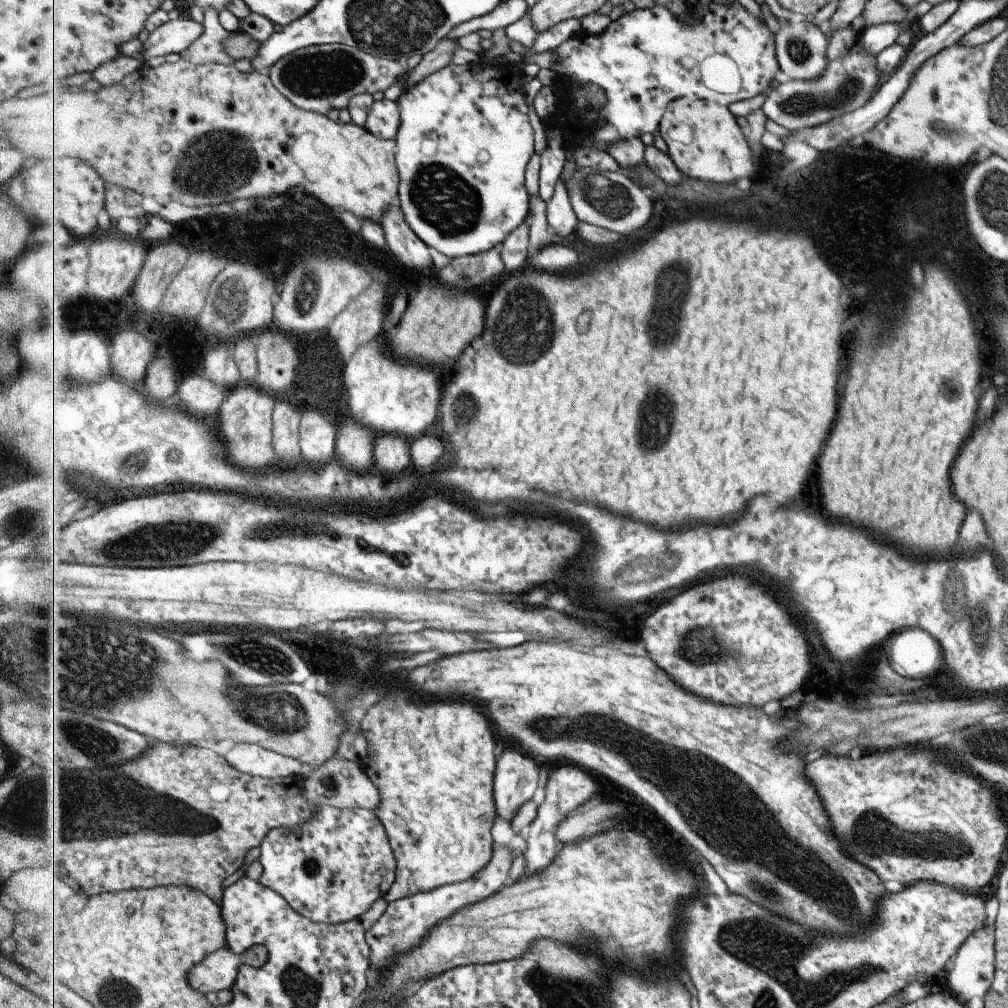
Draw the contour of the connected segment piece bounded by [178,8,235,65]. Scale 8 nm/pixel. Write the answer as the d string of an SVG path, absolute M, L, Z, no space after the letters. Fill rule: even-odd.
M205 8L203 22L206 32L193 46L179 52L179 58L195 64L235 64L235 59L225 50L225 40L231 32L219 22L219 10Z

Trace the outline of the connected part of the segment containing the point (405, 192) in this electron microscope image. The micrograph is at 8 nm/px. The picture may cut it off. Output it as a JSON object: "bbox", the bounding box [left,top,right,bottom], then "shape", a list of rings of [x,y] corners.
{"bbox":[396,63,535,259],"shape":[[[451,63],[404,91],[397,101],[403,118],[396,138],[401,210],[429,246],[452,259],[483,254],[504,243],[531,215],[526,172],[534,157],[535,134],[524,80],[520,66]]]}

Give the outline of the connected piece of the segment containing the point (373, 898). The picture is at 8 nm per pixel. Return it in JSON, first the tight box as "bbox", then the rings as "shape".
{"bbox":[259,805,398,924],"shape":[[[319,805],[315,817],[300,830],[271,830],[260,850],[259,861],[264,872],[259,882],[282,894],[299,914],[316,923],[341,924],[361,918],[375,906],[375,902],[390,892],[396,881],[398,859],[390,843],[390,834],[372,809],[339,809]]]}

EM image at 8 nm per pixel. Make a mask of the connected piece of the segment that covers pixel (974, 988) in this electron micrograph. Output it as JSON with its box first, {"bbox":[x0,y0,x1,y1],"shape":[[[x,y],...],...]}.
{"bbox":[943,922,995,1003],"shape":[[[985,922],[979,930],[971,932],[965,938],[957,952],[945,965],[943,974],[946,977],[947,986],[953,992],[954,997],[962,1003],[967,1003],[973,998],[984,998],[989,990],[994,977],[995,950],[993,946],[995,946],[994,926],[988,926]]]}

